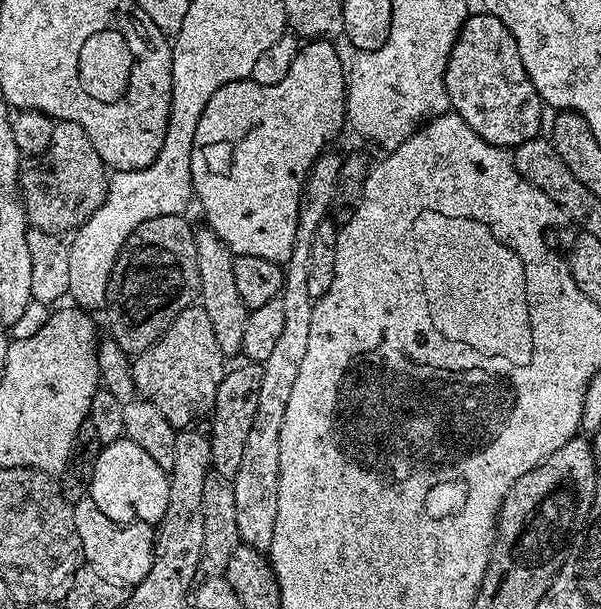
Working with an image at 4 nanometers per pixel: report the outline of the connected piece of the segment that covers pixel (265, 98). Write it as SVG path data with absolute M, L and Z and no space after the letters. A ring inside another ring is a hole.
M309 39L298 48L295 55L295 63L291 63L291 71L279 79L274 85L260 85L252 79L227 83L207 99L207 107L203 107L203 115L199 119L199 127L195 127L195 143L191 147L191 179L193 180L193 191L196 204L201 204L205 212L204 224L219 235L219 239L238 257L243 255L255 255L259 259L286 263L291 259L291 251L295 245L296 217L299 211L301 189L305 186L305 178L309 176L309 170L322 153L326 152L329 140L347 125L345 116L345 91L347 88L347 69L341 66L341 57L332 40Z

